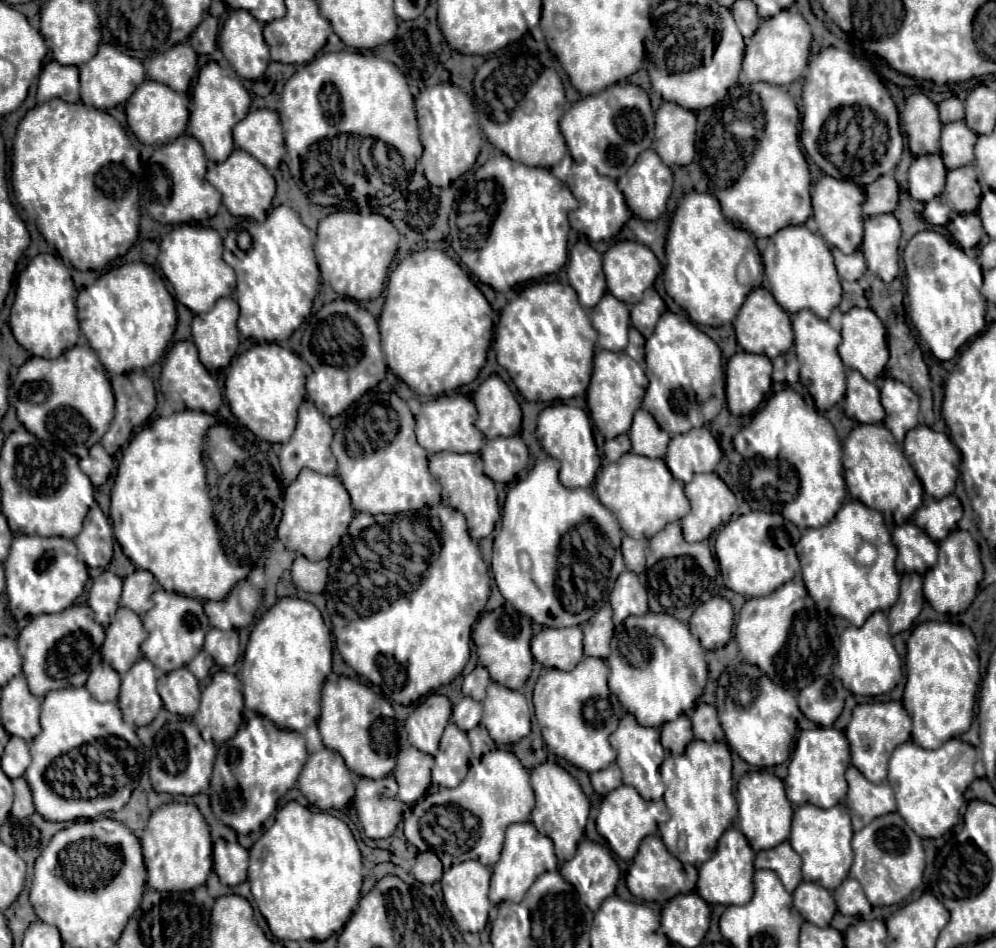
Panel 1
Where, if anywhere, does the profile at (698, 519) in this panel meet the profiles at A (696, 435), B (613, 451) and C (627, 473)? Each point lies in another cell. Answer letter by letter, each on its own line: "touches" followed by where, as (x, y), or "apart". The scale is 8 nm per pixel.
A: touches (698, 473)
B: apart
C: touches (688, 500)

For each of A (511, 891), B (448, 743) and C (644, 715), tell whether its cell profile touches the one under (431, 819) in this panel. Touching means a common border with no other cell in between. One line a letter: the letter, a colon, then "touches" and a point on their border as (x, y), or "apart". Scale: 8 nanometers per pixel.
A: touches (504, 838)
B: touches (452, 787)
C: apart

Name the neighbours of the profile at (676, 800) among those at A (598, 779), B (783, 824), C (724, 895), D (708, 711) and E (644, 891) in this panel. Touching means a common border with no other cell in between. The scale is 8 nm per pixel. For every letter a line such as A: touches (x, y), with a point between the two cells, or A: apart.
A: apart
B: touches (736, 802)
C: touches (714, 847)
D: touches (708, 741)
E: touches (672, 853)

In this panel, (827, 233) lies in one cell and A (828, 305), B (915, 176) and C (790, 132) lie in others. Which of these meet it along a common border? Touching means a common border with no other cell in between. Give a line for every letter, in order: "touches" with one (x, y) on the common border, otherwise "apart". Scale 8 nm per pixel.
A: touches (824, 239)
B: apart
C: touches (810, 199)

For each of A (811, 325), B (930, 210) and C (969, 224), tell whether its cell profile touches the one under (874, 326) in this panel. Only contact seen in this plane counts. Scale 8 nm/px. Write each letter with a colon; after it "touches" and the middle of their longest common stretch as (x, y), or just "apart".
A: touches (837, 350)
B: apart
C: apart

